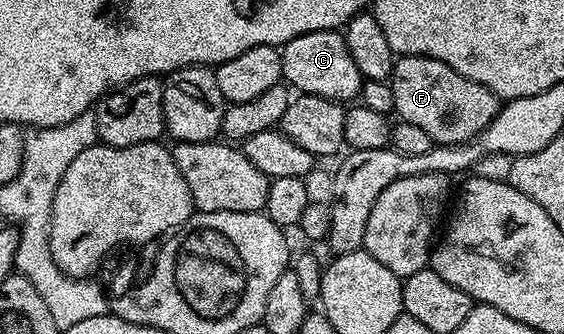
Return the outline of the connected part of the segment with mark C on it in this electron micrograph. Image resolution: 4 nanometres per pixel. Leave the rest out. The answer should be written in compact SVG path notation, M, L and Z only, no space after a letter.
M320 30L303 36L280 47L281 76L294 91L323 96L332 102L349 104L360 95L362 76L347 52L345 36L341 30Z

